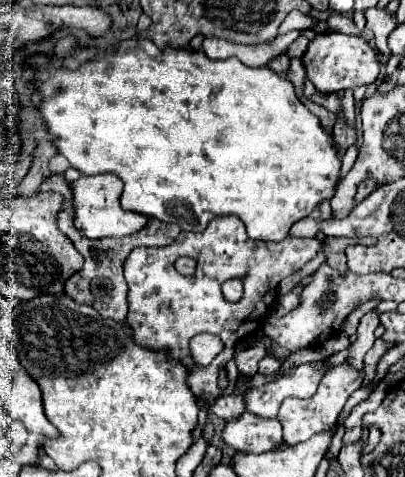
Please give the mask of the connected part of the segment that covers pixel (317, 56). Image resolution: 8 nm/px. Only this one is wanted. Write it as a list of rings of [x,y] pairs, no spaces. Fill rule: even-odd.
[[[344,33],[316,35],[316,39],[310,41],[302,63],[306,67],[306,77],[320,93],[340,93],[346,89],[356,89],[360,85],[370,85],[378,79],[380,73],[380,61],[368,41]]]

